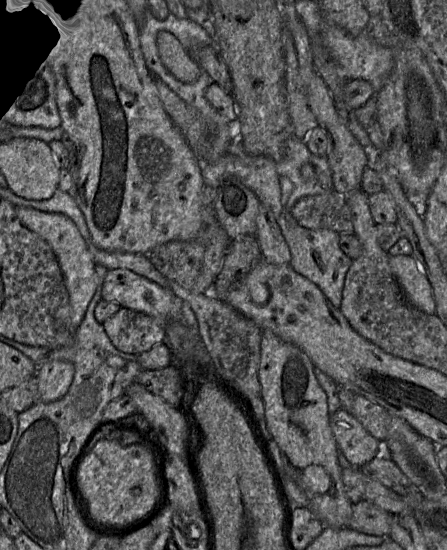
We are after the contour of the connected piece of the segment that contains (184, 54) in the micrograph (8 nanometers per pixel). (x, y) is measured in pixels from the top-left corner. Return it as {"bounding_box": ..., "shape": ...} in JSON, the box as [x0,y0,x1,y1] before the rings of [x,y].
{"bounding_box":[156,31,201,83],"shape":[[[160,31],[156,37],[160,59],[166,69],[179,81],[193,83],[201,75],[201,68],[178,39],[167,31]]]}

